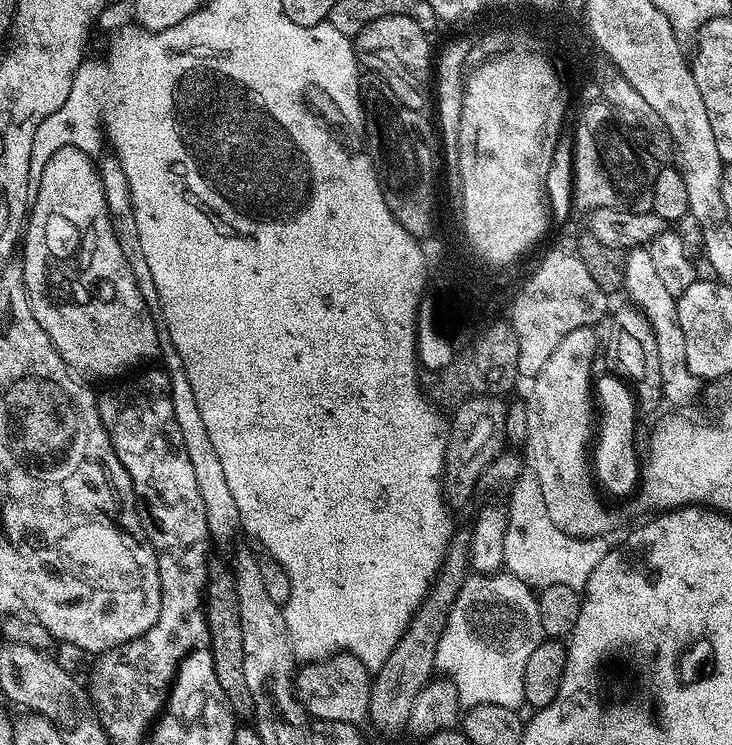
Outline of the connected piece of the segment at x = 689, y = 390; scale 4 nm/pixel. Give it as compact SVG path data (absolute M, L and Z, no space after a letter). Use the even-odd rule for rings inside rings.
M637 246L624 257L626 274L623 291L638 311L648 320L654 332L654 342L658 344L658 370L660 371L660 395L672 404L688 404L699 397L702 392L702 381L690 374L690 366L686 366L686 340L682 338L682 328L678 326L676 313L676 297L666 290L666 285L654 271L654 262L650 258L647 247Z

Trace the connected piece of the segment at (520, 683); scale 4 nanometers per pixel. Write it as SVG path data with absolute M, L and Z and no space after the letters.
M511 574L472 578L467 581L466 588L467 591L456 599L456 607L453 608L442 634L439 671L452 679L460 695L460 703L465 709L479 704L493 704L515 710L524 704L526 661L546 638L542 630L542 618L538 614L537 593Z

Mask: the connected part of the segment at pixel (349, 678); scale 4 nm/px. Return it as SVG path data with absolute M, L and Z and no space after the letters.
M338 652L330 656L325 656L323 660L313 660L305 663L303 667L295 673L294 689L296 697L300 700L300 705L308 713L309 717L316 720L341 720L359 725L360 720L368 720L368 699L372 693L373 673L363 664L363 662L350 652Z

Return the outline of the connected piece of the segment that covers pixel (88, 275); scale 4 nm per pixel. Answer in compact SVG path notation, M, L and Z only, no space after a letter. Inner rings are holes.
M64 147L62 150L58 150L46 164L44 172L36 182L34 195L30 200L30 211L26 216L26 227L22 232L22 252L23 248L24 285L26 286L26 294L30 298L30 310L34 310L34 318L38 318L38 326L42 326L42 330L46 330L50 342L56 347L62 359L68 363L69 368L77 373L85 372L85 374L80 373L85 377L116 376L112 378L120 378L131 373L133 371L131 368L135 364L140 364L143 360L148 360L151 356L155 357L159 353L160 343L158 342L157 319L154 317L154 313L146 306L146 302L138 290L138 282L134 282L134 274L130 270L125 256L122 255L122 246L118 246L118 238L114 238L114 230L110 230L110 218L106 214L106 196L102 194L99 171L91 157L80 151L80 149Z

